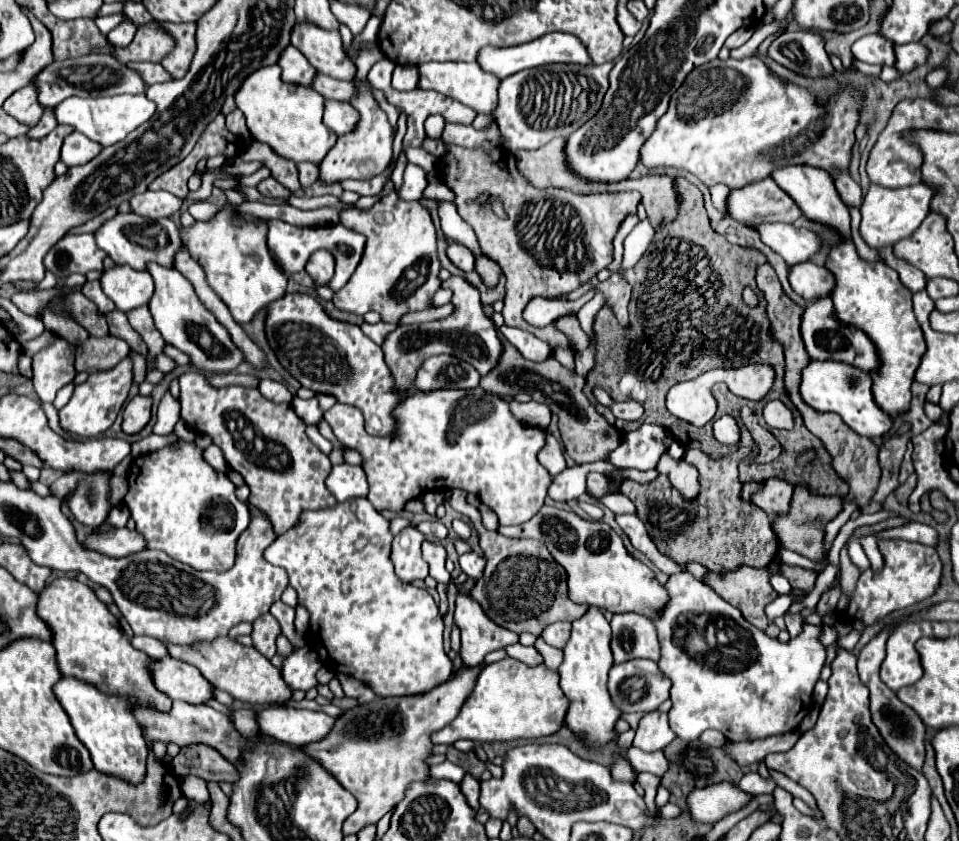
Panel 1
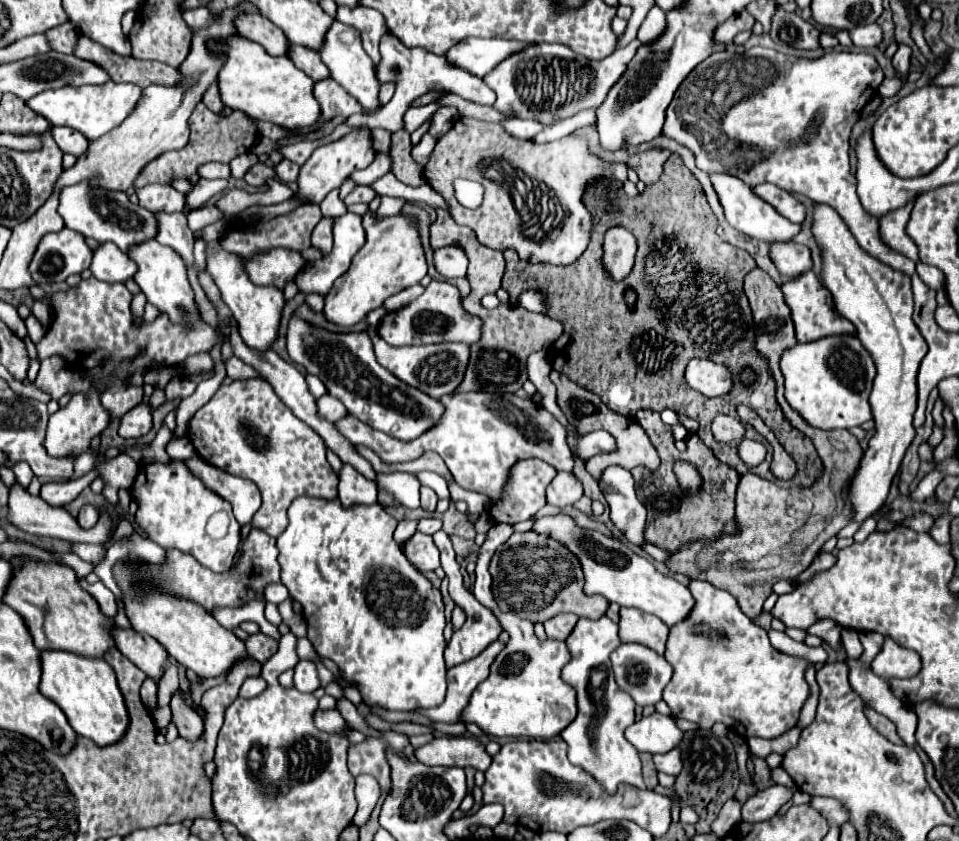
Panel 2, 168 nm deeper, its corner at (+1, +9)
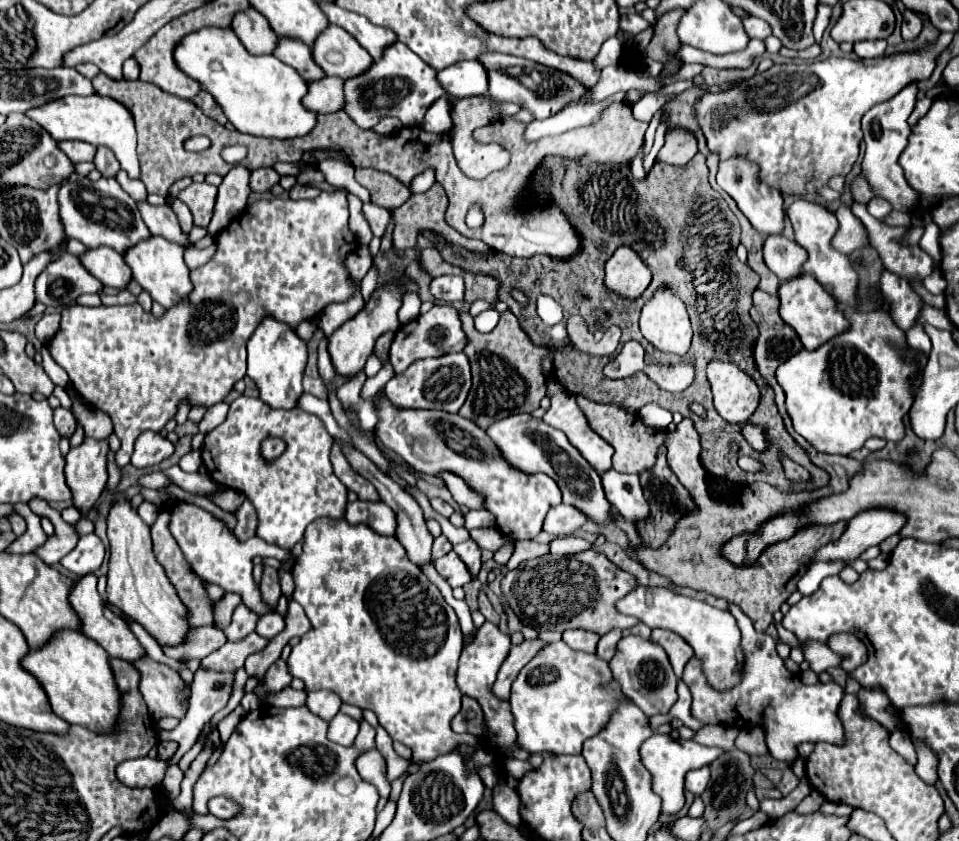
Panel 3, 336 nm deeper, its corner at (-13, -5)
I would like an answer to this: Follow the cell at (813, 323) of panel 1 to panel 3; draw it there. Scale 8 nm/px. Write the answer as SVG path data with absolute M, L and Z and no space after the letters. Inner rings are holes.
M800 273L798 277L782 281L778 287L778 297L780 297L780 315L784 323L788 323L798 333L804 349L808 351L820 347L822 343L826 343L828 339L836 337L838 333L850 327L836 299L832 299L832 295L820 283L816 283L816 279L808 273Z

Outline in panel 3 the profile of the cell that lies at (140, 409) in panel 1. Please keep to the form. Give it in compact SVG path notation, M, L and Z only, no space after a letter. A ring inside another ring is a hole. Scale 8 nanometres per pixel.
M144 431L136 441L132 465L138 469L152 467L152 465L158 465L160 461L168 459L172 453L174 453L174 445L168 439L164 439L158 433Z

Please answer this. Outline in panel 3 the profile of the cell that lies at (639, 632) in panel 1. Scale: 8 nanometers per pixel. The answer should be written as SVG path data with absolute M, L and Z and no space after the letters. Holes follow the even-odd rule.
M654 629L650 639L656 641L656 643L660 643L666 649L666 653L670 657L670 663L674 667L676 677L682 679L682 671L684 671L688 659L692 659L694 649L680 635L676 635L672 631L666 631L666 629Z

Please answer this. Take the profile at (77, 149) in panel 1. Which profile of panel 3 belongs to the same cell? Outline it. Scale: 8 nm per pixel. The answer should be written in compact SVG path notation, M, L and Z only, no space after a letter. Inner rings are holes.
M60 141L58 147L74 161L74 163L80 163L80 161L92 161L94 159L94 153L96 153L96 147L92 147L90 143L72 143L72 141Z

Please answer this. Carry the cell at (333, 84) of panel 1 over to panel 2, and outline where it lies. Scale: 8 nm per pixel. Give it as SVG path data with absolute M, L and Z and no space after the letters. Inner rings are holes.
M290 45L290 59L312 81L324 81L326 77L330 77L330 71L322 63L320 55L316 51L312 51L312 49L306 49L302 45Z

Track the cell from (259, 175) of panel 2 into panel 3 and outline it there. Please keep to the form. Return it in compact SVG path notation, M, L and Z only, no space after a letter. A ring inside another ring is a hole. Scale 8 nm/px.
M254 169L250 173L250 189L252 191L268 191L278 181L280 181L280 175L274 169Z

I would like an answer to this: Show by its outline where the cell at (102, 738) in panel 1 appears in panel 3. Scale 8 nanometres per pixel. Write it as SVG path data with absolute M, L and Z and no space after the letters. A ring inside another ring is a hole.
M74 629L56 631L40 649L30 649L20 663L36 681L42 683L52 711L70 725L82 725L96 733L110 731L120 711L120 691L108 665L106 651L92 639Z

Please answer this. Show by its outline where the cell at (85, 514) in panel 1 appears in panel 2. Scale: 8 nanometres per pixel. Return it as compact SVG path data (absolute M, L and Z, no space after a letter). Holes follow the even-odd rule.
M84 505L80 509L80 515L78 515L78 523L84 527L84 529L90 529L94 523L98 521L98 509L94 505Z

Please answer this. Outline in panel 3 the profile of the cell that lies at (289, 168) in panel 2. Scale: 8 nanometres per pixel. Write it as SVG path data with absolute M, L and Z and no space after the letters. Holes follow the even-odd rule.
M298 183L290 189L290 197L292 199L314 199L316 195L320 195L320 189L306 187L306 185L298 185Z

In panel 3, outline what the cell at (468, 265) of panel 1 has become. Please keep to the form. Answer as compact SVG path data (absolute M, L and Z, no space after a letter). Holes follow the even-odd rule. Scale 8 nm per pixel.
M454 275L436 277L430 283L430 293L436 301L444 301L444 303L460 301L464 297L464 279Z

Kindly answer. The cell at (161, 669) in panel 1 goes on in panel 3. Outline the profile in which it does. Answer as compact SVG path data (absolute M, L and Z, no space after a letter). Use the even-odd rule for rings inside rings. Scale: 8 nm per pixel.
M84 575L80 577L76 583L74 583L74 589L68 597L72 609L76 611L76 615L80 617L80 631L94 639L96 643L100 643L104 647L104 651L110 655L110 657L118 657L118 659L126 659L126 661L136 661L144 655L144 649L140 647L138 639L132 635L128 623L124 619L120 619L116 613L112 613L106 605L104 605L104 599L100 597L100 593L96 591L96 575Z

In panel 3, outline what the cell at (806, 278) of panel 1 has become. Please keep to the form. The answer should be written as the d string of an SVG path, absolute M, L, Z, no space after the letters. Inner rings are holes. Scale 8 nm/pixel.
M768 235L764 239L764 263L780 281L800 275L806 259L808 255L804 249L784 235Z

